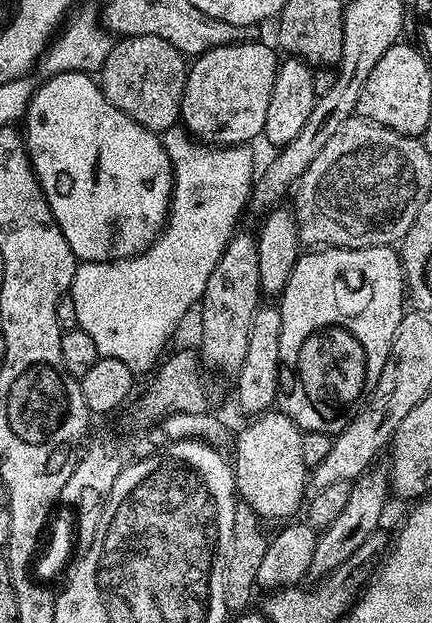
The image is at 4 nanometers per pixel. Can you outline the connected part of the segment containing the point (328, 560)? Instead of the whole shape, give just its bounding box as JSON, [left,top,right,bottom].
[310,469,392,577]

